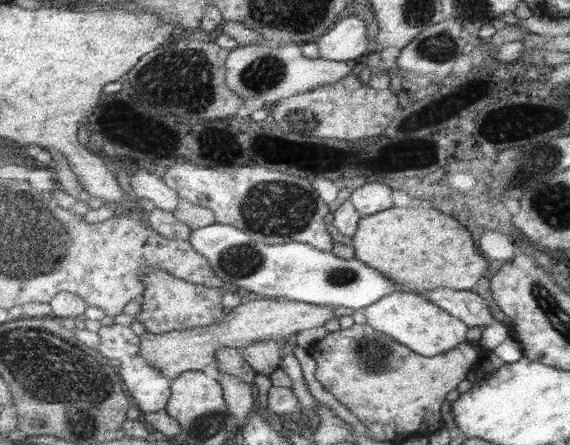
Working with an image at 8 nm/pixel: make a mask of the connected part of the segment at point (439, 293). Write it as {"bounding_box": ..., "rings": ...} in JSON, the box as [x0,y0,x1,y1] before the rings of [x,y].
{"bounding_box":[412,287,495,328],"rings":[[[448,287],[433,289],[426,293],[412,292],[430,298],[436,302],[436,305],[448,310],[448,313],[454,315],[454,317],[459,317],[469,326],[483,328],[495,322],[488,303],[476,292],[456,290]]]}

